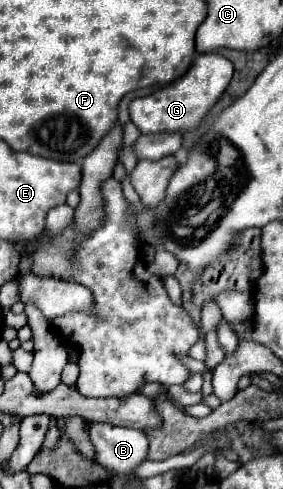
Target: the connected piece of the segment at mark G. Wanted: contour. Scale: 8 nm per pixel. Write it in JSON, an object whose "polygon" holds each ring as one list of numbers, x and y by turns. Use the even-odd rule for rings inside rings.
{"polygon":[[215,51,201,53,195,57,191,69,183,77,179,77,171,85,165,85,147,97,133,99,129,103,131,121,137,125,141,133,159,133,159,131,185,133,201,123,201,119,209,113,209,109,217,103,217,99,227,89,231,77,233,77,231,61,227,61,223,55]]}

